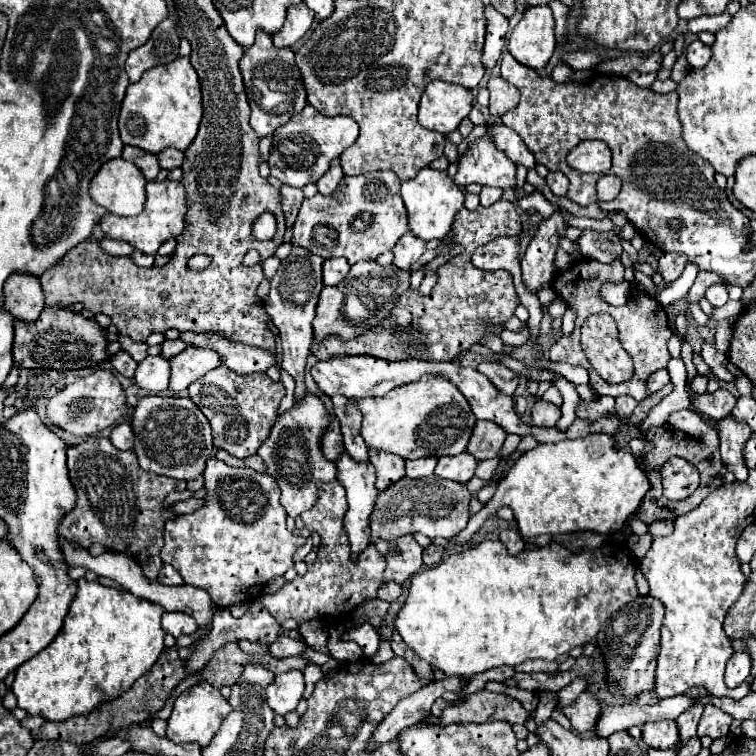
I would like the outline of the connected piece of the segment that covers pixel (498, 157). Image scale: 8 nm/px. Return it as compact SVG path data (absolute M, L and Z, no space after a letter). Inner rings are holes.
M487 131L483 137L469 143L467 151L459 159L457 175L453 177L459 187L469 183L489 187L515 187L515 165L493 143L493 135Z

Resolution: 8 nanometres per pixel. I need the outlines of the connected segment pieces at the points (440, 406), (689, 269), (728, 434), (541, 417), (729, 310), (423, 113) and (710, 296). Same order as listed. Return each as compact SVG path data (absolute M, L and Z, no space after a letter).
M423 377L419 383L403 385L393 389L385 397L365 397L357 401L357 407L363 415L361 423L361 437L365 439L365 445L369 449L379 449L387 453L401 455L403 459L419 459L419 457L441 457L441 455L459 455L467 449L467 443L471 439L473 427L475 427L475 417L461 395L461 391L451 383L445 381L443 377Z
M687 263L685 269L683 269L683 273L681 273L681 277L665 289L665 295L657 295L657 301L659 301L663 307L667 307L667 305L673 303L675 299L683 297L683 295L689 291L689 287L693 285L693 281L695 281L695 277L697 277L697 271L699 271L699 269L697 269L693 263Z
M725 417L719 421L719 439L721 439L721 459L727 465L729 471L733 471L735 481L743 483L747 481L747 465L745 465L745 457L743 457L743 447L745 441L749 441L751 429L749 425L741 425L737 421L733 421L733 417Z
M543 399L535 401L531 413L533 413L533 425L537 425L537 427L555 427L555 423L561 417L561 409Z
M729 301L729 303L727 303L723 309L715 309L715 313L711 315L711 319L715 319L715 321L721 321L721 319L729 319L729 317L737 315L741 309L743 309L743 305L741 305L739 301Z
M431 81L421 95L419 123L425 129L447 135L453 129L437 127L459 127L459 123L469 115L471 105L473 95L469 89L447 81Z
M711 285L705 291L705 299L713 305L713 307L723 307L729 301L729 293L725 289L725 285Z

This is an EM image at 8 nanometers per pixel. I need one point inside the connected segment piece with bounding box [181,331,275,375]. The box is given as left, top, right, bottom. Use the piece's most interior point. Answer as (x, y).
(242, 359)

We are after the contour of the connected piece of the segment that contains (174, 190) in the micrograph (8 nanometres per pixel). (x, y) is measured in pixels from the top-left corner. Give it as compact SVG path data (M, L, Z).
M151 181L147 183L147 201L145 209L135 217L119 217L119 215L105 215L101 219L101 229L109 239L119 239L129 243L133 249L139 249L143 253L155 255L157 249L171 237L181 235L183 231L183 217L187 211L185 201L185 189L177 181Z

